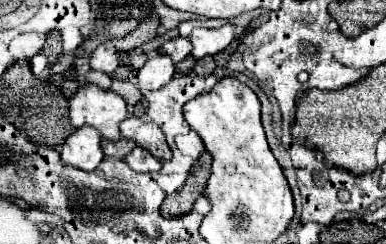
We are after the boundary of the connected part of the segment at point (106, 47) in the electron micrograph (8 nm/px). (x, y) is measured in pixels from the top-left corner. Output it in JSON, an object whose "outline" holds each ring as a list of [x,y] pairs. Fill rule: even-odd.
{"outline":[[[113,41],[101,43],[101,45],[91,53],[91,67],[93,67],[95,71],[107,73],[107,75],[111,75],[111,73],[119,67],[119,57],[117,57],[117,49],[115,49]]]}

